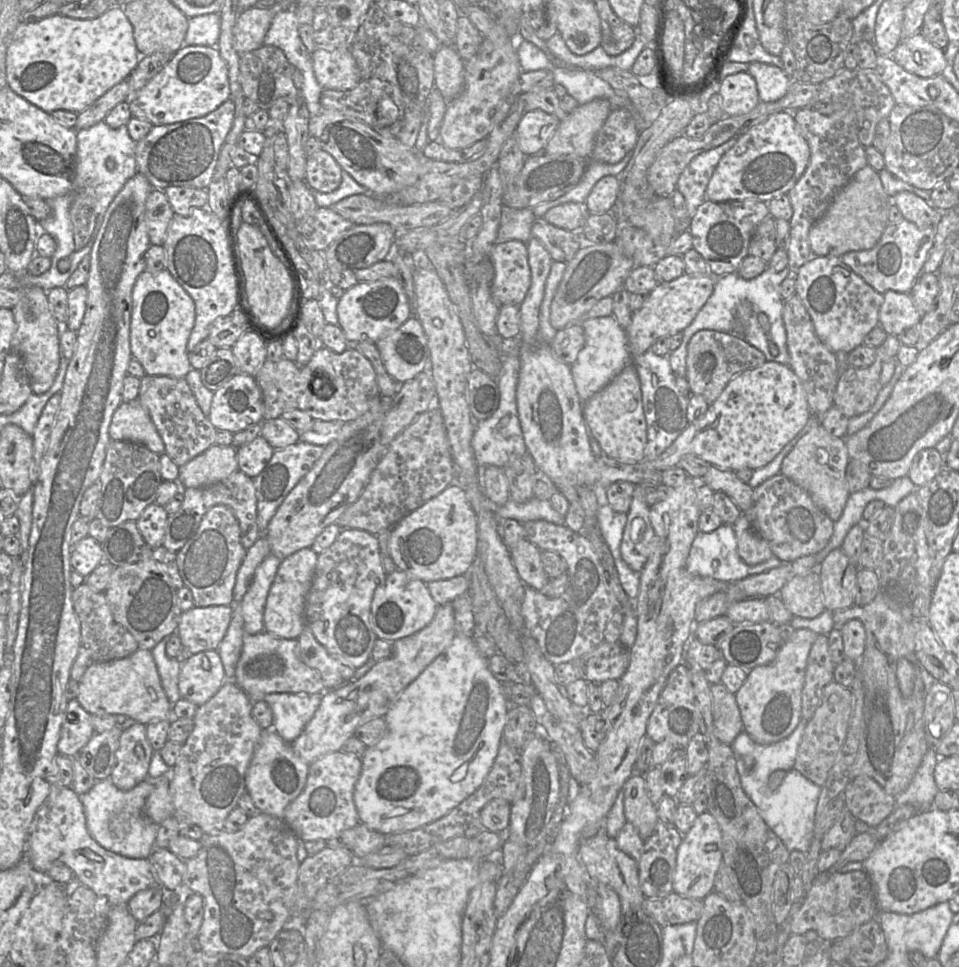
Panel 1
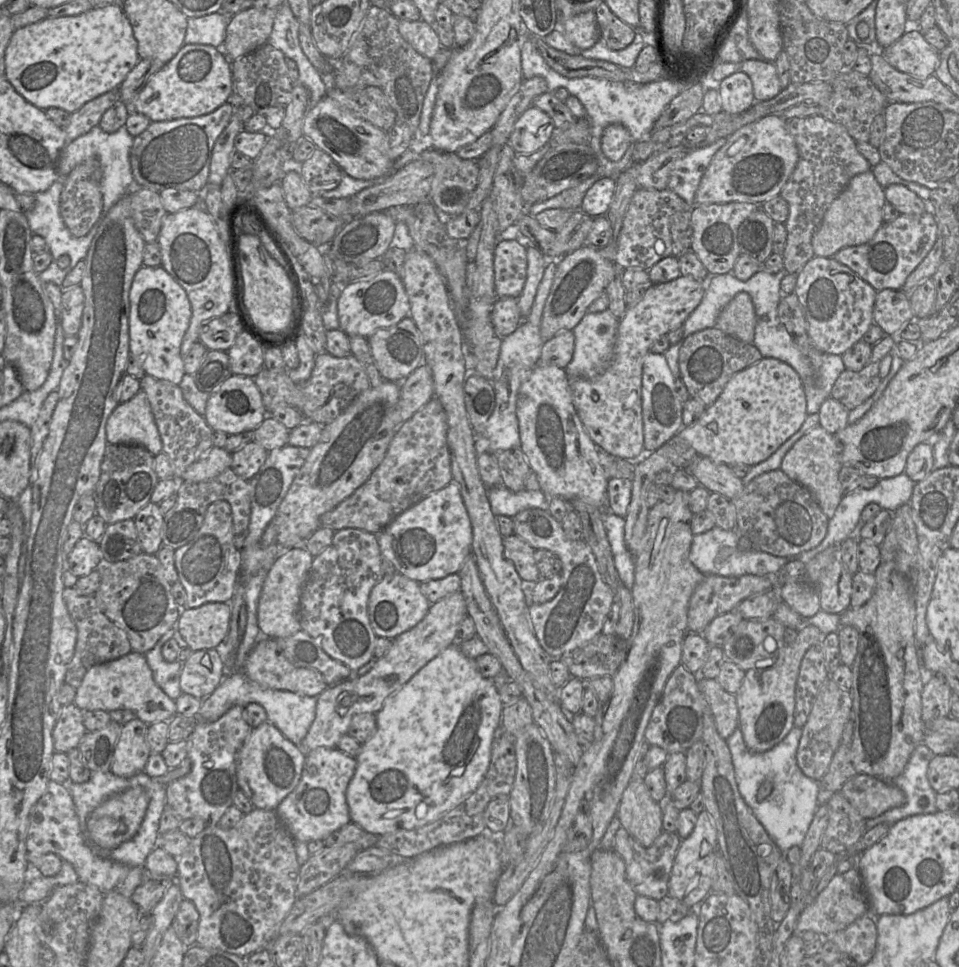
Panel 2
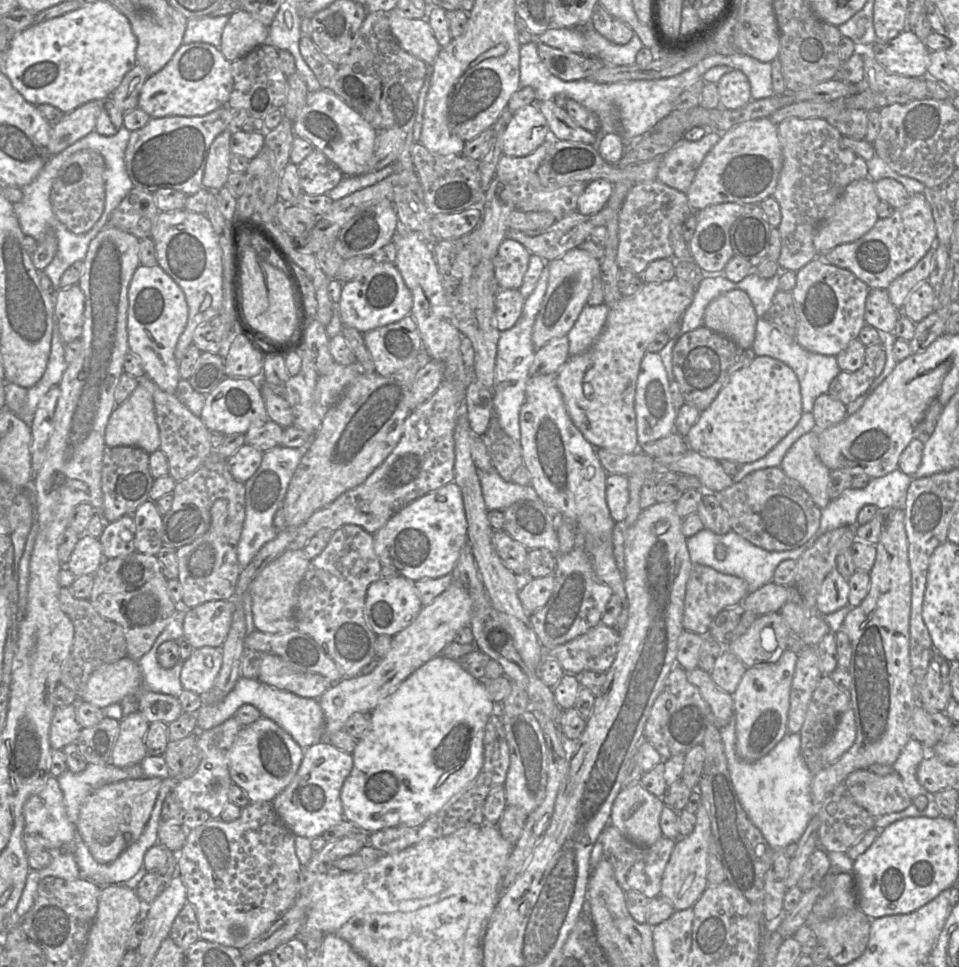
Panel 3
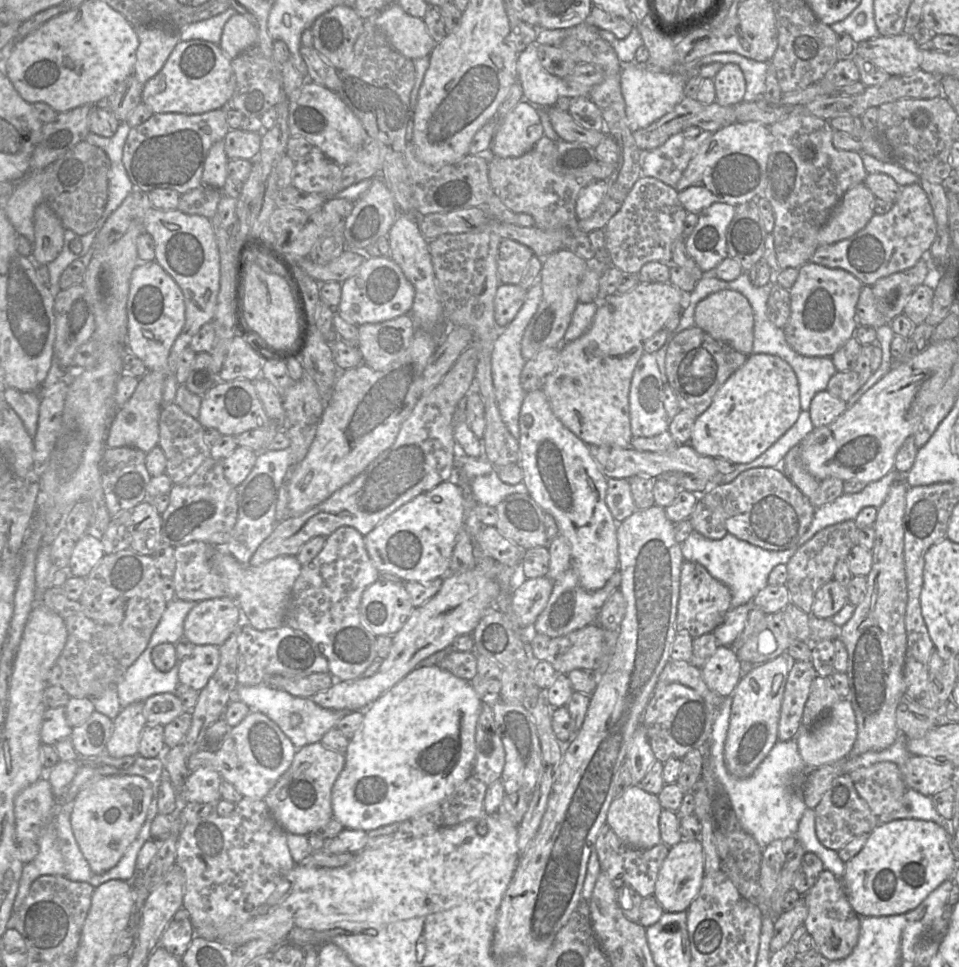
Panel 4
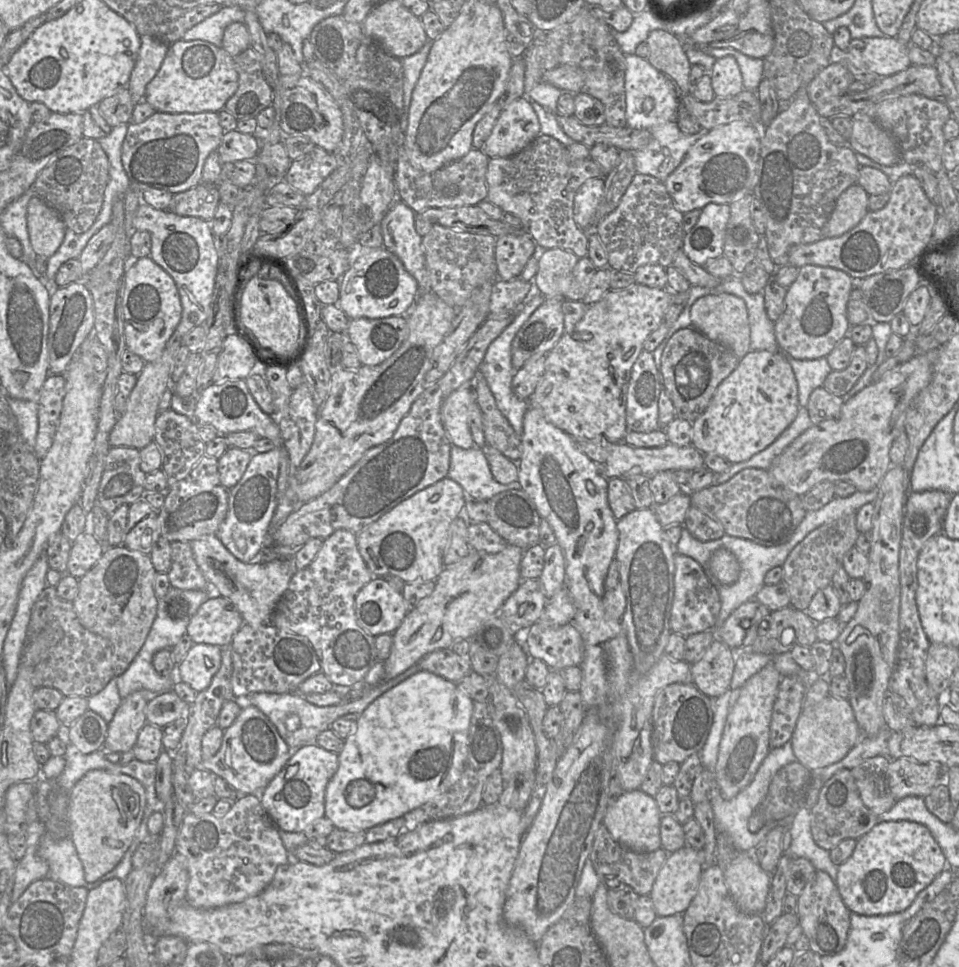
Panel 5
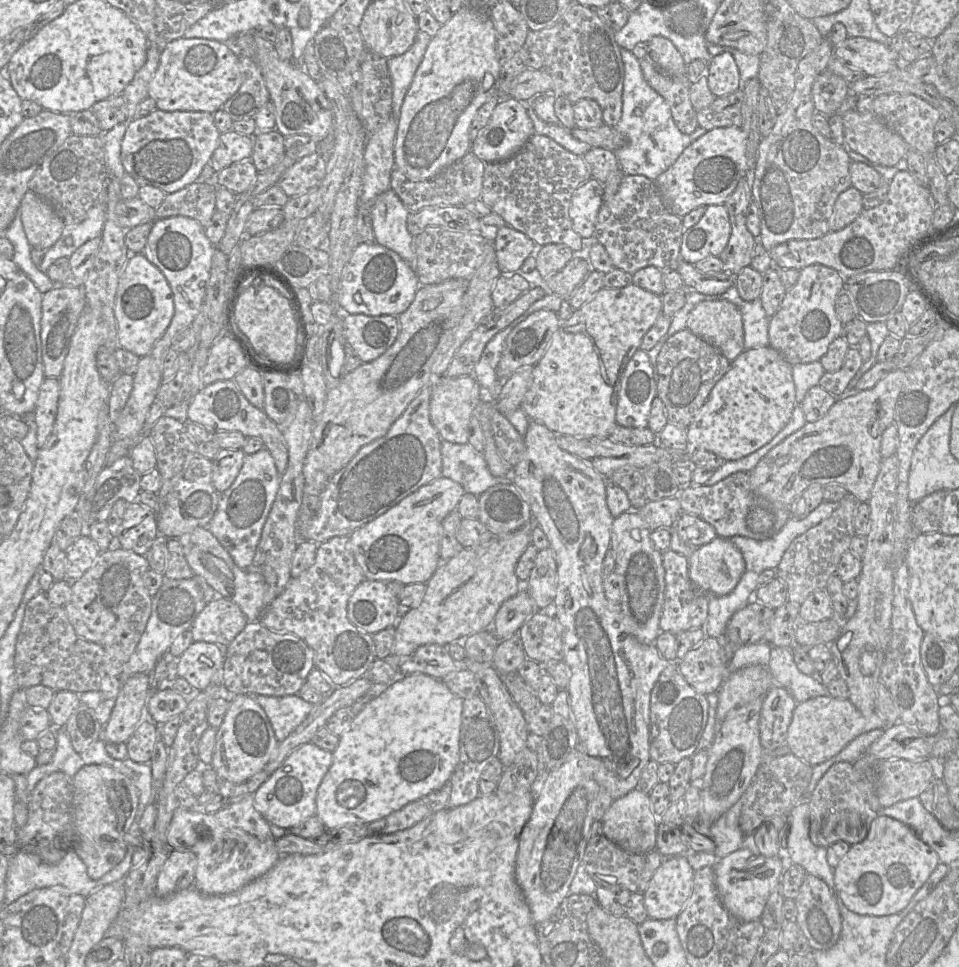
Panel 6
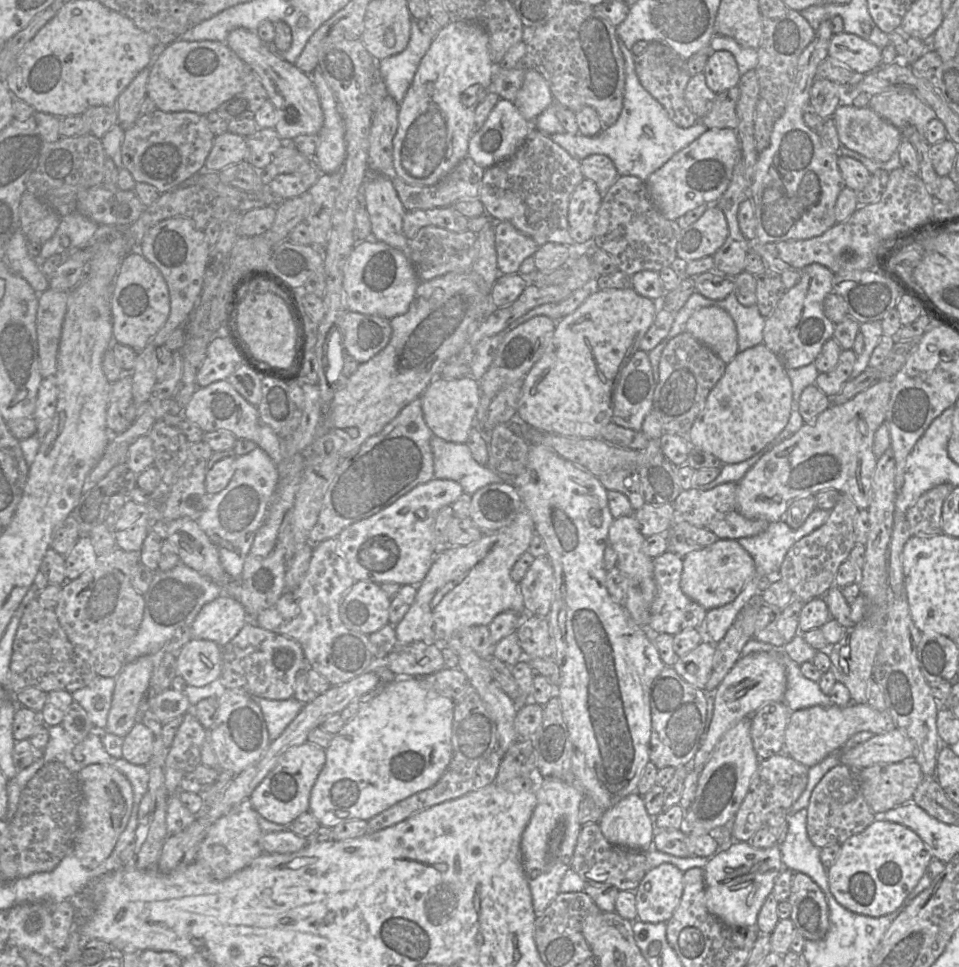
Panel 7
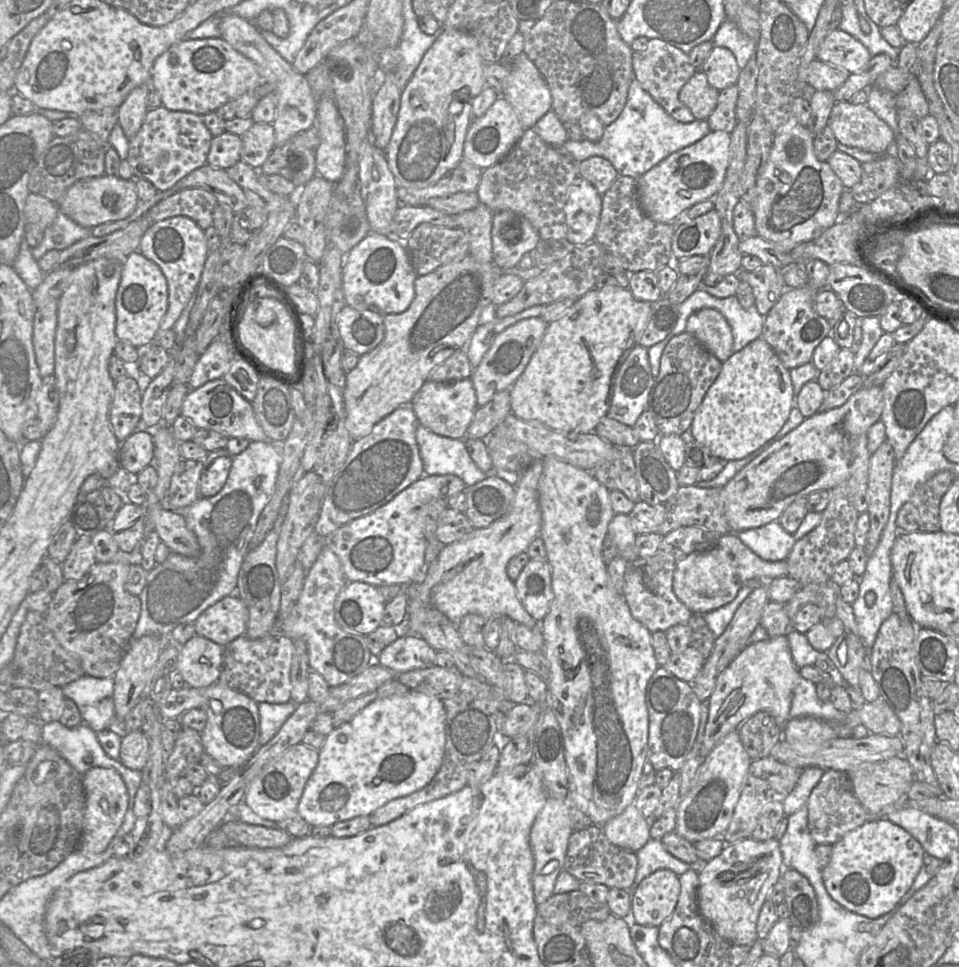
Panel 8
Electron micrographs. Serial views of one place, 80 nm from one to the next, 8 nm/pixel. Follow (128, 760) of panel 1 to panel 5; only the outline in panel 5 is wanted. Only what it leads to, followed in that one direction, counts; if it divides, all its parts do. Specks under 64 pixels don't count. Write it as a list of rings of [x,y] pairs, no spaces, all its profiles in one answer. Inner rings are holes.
[[[145,690],[135,691],[122,699],[112,720],[108,723],[108,733],[101,750],[127,752],[135,745],[138,734],[147,723]]]

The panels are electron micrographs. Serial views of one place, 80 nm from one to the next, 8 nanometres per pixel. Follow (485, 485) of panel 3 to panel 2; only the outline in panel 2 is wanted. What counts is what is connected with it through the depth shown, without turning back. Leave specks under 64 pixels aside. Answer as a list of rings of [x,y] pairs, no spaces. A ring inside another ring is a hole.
[[[503,484],[487,489],[492,513],[513,518],[526,509],[527,505],[542,505],[546,495],[541,490],[523,489],[518,492],[509,490]]]

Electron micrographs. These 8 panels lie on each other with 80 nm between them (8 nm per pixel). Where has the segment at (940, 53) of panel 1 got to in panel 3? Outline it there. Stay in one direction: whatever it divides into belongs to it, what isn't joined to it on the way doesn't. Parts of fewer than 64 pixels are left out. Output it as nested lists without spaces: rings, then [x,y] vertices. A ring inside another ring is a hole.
[[[912,29],[889,41],[877,40],[866,49],[888,72],[908,77],[928,77],[930,50]]]

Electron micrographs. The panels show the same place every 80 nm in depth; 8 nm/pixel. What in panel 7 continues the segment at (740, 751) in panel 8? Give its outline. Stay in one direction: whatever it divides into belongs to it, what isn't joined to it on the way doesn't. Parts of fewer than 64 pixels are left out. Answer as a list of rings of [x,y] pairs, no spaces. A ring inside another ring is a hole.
[[[751,717],[742,718],[722,736],[715,746],[698,776],[694,800],[685,809],[680,830],[686,834],[709,833],[722,827],[735,816],[748,792],[751,778],[760,761],[753,747],[750,728]]]

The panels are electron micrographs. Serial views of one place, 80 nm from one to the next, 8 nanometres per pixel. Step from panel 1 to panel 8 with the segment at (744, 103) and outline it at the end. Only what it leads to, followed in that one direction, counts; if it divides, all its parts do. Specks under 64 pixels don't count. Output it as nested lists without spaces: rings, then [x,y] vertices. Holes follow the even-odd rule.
[[[713,46],[700,69],[718,91],[736,84],[740,73],[734,54],[722,46]]]

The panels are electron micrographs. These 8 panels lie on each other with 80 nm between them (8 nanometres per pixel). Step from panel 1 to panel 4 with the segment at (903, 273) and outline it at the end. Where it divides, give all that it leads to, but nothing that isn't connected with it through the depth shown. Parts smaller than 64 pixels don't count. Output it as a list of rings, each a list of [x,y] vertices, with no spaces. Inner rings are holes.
[[[914,183],[901,187],[888,213],[874,214],[868,224],[850,238],[819,245],[809,262],[843,269],[863,285],[872,286],[878,279],[909,269],[924,258],[929,253],[936,232],[937,224],[927,195],[919,183]]]

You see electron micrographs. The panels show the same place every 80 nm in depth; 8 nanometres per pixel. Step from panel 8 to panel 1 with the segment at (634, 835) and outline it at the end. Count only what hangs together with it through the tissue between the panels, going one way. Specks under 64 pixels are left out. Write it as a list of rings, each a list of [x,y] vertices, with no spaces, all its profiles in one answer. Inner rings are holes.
[[[633,773],[623,786],[624,815],[642,839],[647,839],[659,821],[656,805],[646,792],[645,773]]]

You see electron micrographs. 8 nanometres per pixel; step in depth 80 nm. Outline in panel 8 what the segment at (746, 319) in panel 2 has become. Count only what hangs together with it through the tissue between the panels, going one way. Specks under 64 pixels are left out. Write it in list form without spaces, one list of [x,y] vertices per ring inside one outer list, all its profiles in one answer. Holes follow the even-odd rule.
[[[704,308],[693,314],[687,320],[686,332],[692,334],[701,345],[722,363],[733,354],[733,334],[726,318],[716,309]]]

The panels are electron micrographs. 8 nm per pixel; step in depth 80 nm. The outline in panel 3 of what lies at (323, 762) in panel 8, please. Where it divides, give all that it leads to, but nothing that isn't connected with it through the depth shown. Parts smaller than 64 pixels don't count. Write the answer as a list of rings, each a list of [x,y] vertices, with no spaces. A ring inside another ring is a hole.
[[[438,655],[423,664],[404,680],[391,695],[381,700],[377,707],[371,711],[370,728],[365,735],[357,741],[356,747],[352,752],[354,765],[341,789],[340,798],[344,818],[356,823],[362,831],[372,833],[388,827],[413,827],[421,824],[430,816],[440,811],[451,800],[456,798],[457,795],[465,791],[480,772],[483,765],[483,737],[485,726],[489,717],[499,710],[499,704],[495,704],[489,698],[484,683],[465,671],[457,660]]]

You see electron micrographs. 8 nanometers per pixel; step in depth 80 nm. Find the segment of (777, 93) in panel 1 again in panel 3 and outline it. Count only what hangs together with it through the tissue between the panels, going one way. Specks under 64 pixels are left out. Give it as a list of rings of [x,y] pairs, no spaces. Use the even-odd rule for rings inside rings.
[[[742,53],[733,55],[713,54],[700,60],[700,64],[729,66],[742,71],[749,80],[753,100],[768,98],[774,95],[772,88],[771,63],[761,62]]]

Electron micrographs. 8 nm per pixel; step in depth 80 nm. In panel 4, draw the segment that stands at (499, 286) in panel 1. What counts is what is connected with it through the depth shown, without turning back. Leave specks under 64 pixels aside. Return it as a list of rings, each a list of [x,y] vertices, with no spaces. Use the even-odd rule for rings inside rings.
[[[502,239],[497,253],[500,283],[519,284],[533,255],[533,251],[527,246],[511,239]]]

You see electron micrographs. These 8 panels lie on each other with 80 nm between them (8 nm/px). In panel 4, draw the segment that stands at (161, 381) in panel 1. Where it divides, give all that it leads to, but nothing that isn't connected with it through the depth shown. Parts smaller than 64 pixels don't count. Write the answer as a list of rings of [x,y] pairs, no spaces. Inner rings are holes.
[[[172,402],[161,407],[158,446],[166,458],[165,473],[173,484],[186,480],[210,456],[210,447],[204,441],[204,430],[198,419],[185,413],[176,403]]]

